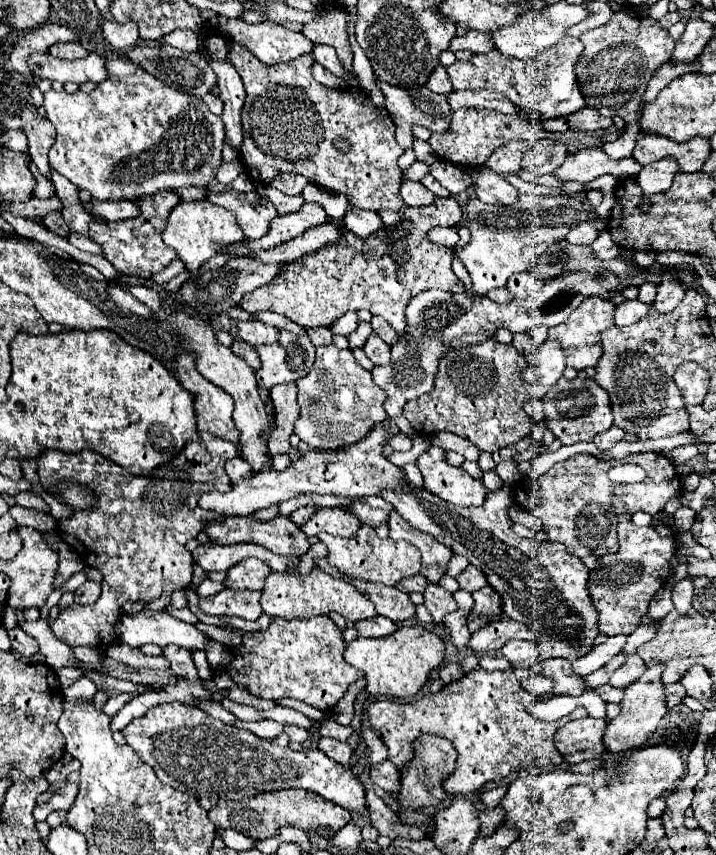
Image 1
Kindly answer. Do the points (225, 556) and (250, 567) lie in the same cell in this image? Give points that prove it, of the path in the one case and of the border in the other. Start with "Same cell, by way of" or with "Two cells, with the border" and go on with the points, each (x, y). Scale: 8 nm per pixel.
Two cells, with the border (227, 572), (237, 563), (250, 556), (267, 563), (272, 572)

